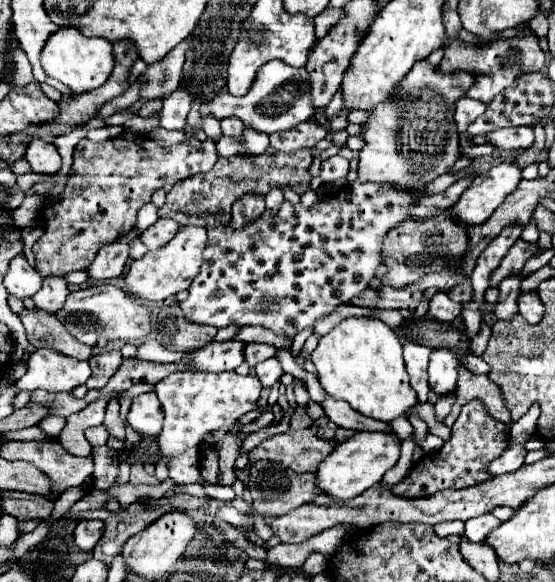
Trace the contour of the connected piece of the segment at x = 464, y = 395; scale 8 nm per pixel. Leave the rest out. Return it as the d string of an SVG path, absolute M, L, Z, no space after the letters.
M458 364L458 388L456 388L456 402L452 406L452 412L446 416L444 424L452 426L468 402L478 400L486 406L488 414L494 420L510 422L508 410L504 410L504 398L500 398L500 390L496 390L496 384L490 382L488 376L476 376L470 374L462 364Z

